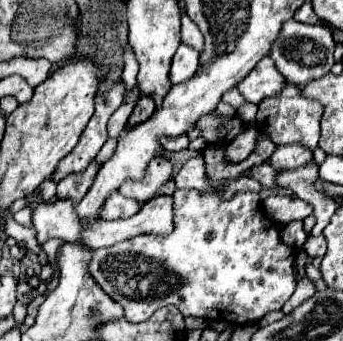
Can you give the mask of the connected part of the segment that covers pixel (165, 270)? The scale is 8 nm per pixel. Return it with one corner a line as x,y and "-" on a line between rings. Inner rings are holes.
175,190
173,192
173,232
165,234
165,236
151,236
151,234
139,234
137,238
129,238
125,242
117,242
109,248
101,248
101,250
93,250
91,260
89,260
89,274
93,274
93,280
97,280
97,286
101,286
101,290
105,290
105,294
109,294
109,298
113,298
115,302
119,302
125,310
125,318
129,322
143,322
145,318
149,318
155,310
159,310
161,306
177,306
179,312
183,316
201,316
207,320
227,320
231,324
251,324
261,320
267,312
271,310
281,310
281,306
291,298
291,294
295,292
295,274
293,274
293,262
295,262
295,250
285,246
281,242
279,236
279,226
267,218
263,214
263,206
261,206
261,198
257,192
241,192
235,194
231,200
223,200
219,192
199,192
199,190
-
171,274
181,282
175,290
171,288

